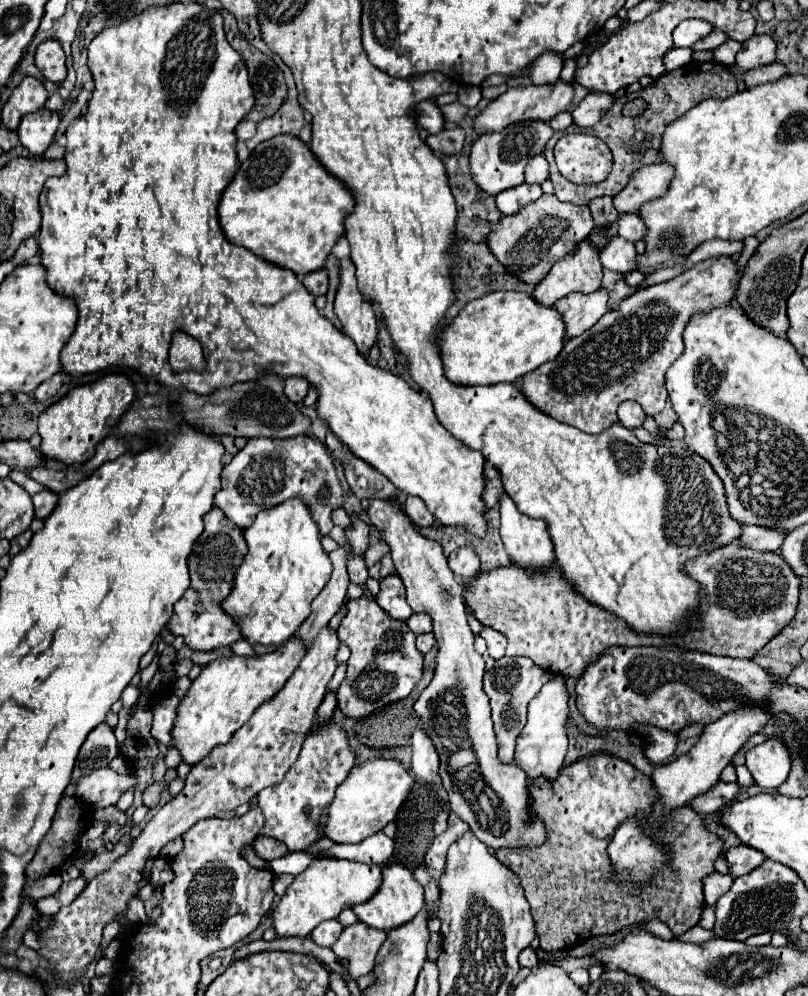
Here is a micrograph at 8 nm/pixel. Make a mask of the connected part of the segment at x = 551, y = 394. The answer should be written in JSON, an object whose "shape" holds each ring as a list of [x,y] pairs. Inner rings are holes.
{"shape":[[[712,256],[668,282],[636,290],[618,310],[606,312],[590,330],[568,340],[556,360],[526,374],[520,382],[524,396],[538,410],[588,434],[616,422],[616,408],[624,400],[634,400],[646,414],[656,416],[668,400],[666,372],[684,350],[684,326],[696,310],[728,304],[742,270],[730,256]],[[588,336],[598,336],[598,342],[588,342]]]}

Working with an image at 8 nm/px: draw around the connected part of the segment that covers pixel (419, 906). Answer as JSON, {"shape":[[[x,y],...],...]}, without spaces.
{"shape":[[[388,864],[384,868],[384,880],[378,892],[364,904],[356,904],[352,912],[358,916],[360,922],[376,928],[376,930],[392,930],[398,928],[406,922],[410,922],[420,910],[424,910],[424,890],[422,886],[414,880],[412,872],[400,864]]]}

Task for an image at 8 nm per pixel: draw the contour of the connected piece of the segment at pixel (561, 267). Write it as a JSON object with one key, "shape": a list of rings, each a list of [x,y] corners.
{"shape":[[[612,226],[594,228],[590,232],[590,236],[586,240],[582,240],[582,244],[578,244],[578,248],[574,252],[570,252],[570,256],[564,256],[558,264],[554,264],[554,268],[536,286],[536,290],[532,292],[532,296],[540,304],[544,304],[544,306],[552,306],[556,300],[560,300],[562,296],[566,296],[570,292],[594,292],[594,290],[598,290],[600,288],[600,282],[602,282],[600,252],[602,252],[602,248],[606,248],[612,232],[614,232]]]}

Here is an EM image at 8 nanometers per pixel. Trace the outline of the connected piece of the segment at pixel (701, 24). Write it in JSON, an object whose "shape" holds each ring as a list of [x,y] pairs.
{"shape":[[[696,18],[684,20],[674,28],[674,46],[688,48],[694,42],[698,42],[700,38],[708,36],[710,32],[712,32],[712,26],[704,20],[696,20]]]}

